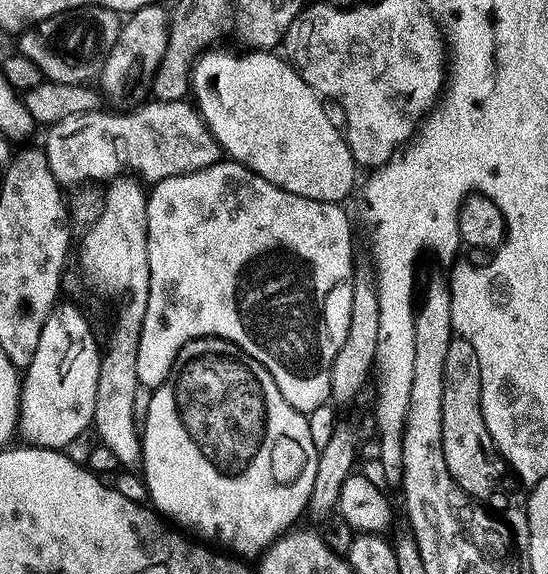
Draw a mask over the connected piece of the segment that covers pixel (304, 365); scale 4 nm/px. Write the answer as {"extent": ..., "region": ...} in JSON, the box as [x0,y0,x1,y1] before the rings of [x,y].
{"extent":[136,159,354,415],"region":[[[221,159],[205,169],[155,182],[148,193],[146,211],[150,287],[136,355],[136,370],[141,386],[148,391],[159,387],[168,378],[168,372],[172,370],[172,363],[176,360],[178,351],[186,343],[199,337],[221,337],[246,351],[246,355],[258,359],[258,363],[262,363],[262,367],[270,371],[274,383],[278,385],[278,391],[282,391],[282,399],[286,399],[286,403],[290,403],[290,407],[294,407],[298,412],[306,415],[314,411],[314,407],[329,404],[332,396],[330,367],[338,351],[342,351],[342,343],[346,343],[346,331],[350,331],[350,299],[354,299],[352,225],[348,222],[348,213],[344,207],[343,204],[334,201],[306,199],[274,187],[274,183],[262,179],[262,175],[231,159]]]}

